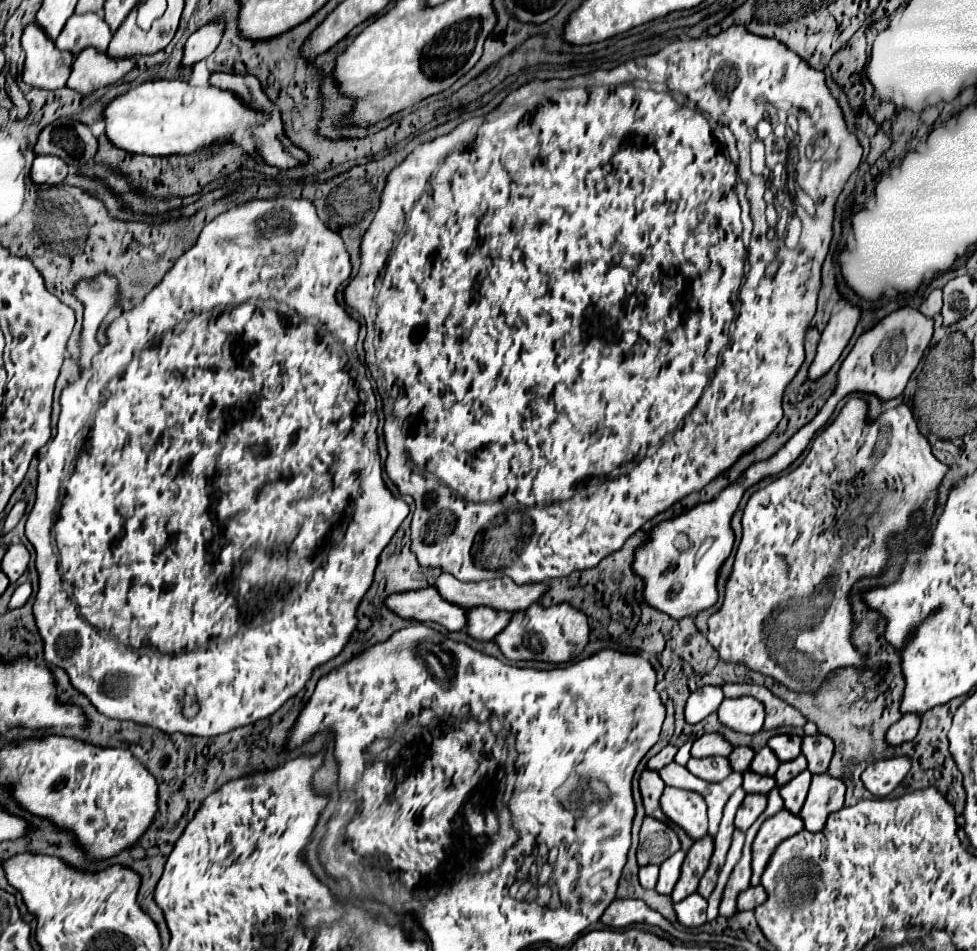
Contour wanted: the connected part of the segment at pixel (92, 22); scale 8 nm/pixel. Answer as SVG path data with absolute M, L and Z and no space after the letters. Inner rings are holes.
M84 13L72 15L72 19L68 19L64 31L56 39L56 47L60 51L70 51L72 55L78 55L86 47L94 47L104 53L110 39L112 33L110 27L104 23L104 17L100 13Z

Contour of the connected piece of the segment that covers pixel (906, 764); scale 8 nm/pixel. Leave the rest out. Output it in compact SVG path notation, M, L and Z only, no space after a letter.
M908 755L876 761L862 773L864 787L876 797L886 797L904 781L910 767L912 759Z

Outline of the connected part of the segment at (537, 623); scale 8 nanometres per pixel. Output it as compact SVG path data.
M532 603L524 611L514 611L508 625L494 637L494 643L500 647L506 659L510 661L548 661L548 663L566 663L580 655L584 645L588 643L590 627L582 611L574 609L570 603L558 603L550 607L542 607L540 603Z

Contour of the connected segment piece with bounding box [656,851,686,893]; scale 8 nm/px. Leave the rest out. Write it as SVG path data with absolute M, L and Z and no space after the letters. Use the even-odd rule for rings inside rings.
M678 851L676 855L672 855L670 859L666 859L660 865L660 879L658 879L658 885L656 885L658 893L670 893L674 889L678 877L680 877L680 867L682 867L684 857L686 857L686 853Z

